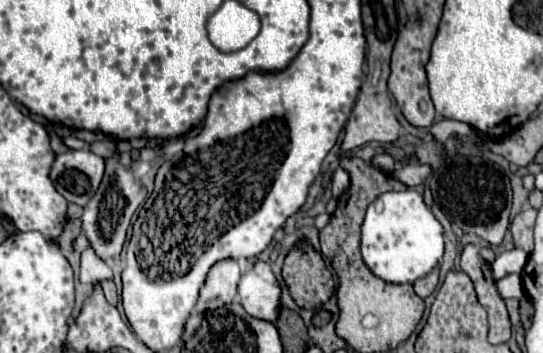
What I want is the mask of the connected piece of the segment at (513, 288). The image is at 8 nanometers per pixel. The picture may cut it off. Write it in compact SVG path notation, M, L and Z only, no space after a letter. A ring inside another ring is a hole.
M513 273L513 275L507 275L503 279L497 281L497 287L499 287L499 293L503 299L523 299L525 297L525 289L523 289L523 283L521 283L521 275Z

